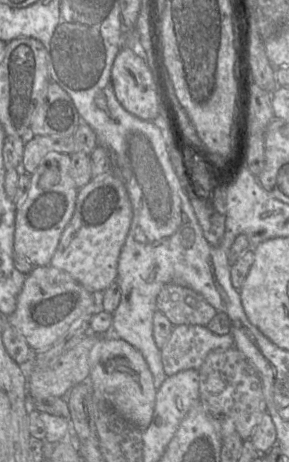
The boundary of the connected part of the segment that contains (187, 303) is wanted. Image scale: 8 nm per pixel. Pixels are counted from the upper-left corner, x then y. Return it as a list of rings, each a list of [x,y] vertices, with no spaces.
[[[176,284],[162,288],[156,306],[174,327],[185,324],[206,326],[217,312],[200,293]]]

